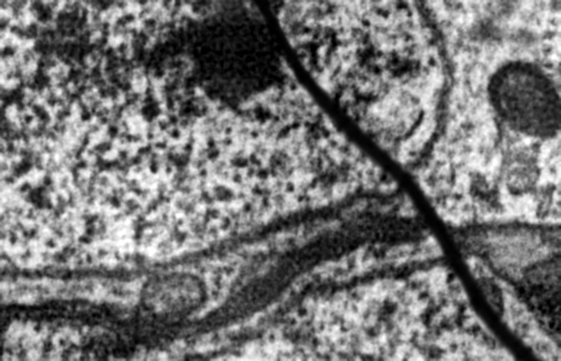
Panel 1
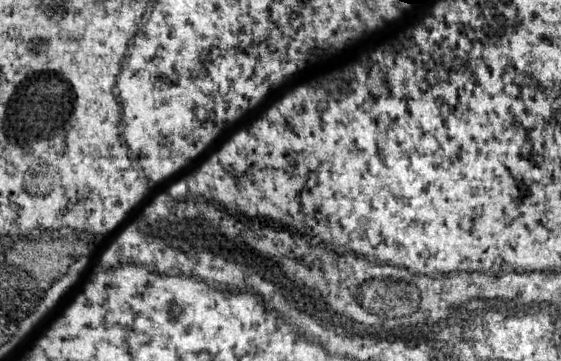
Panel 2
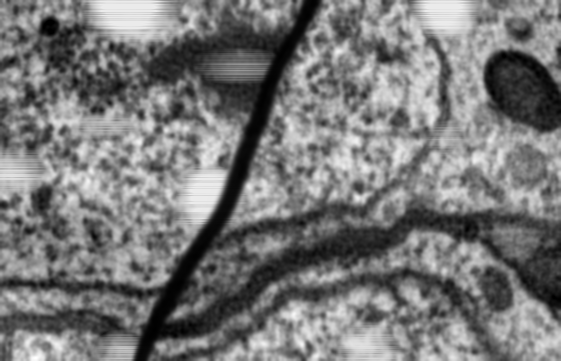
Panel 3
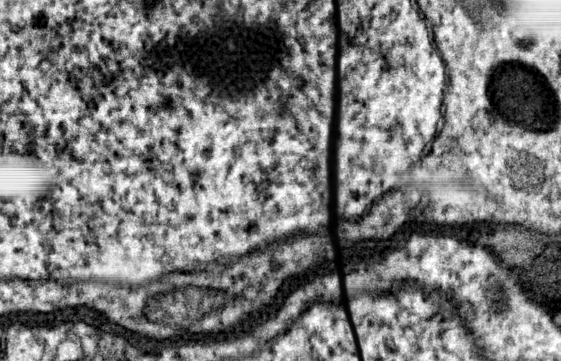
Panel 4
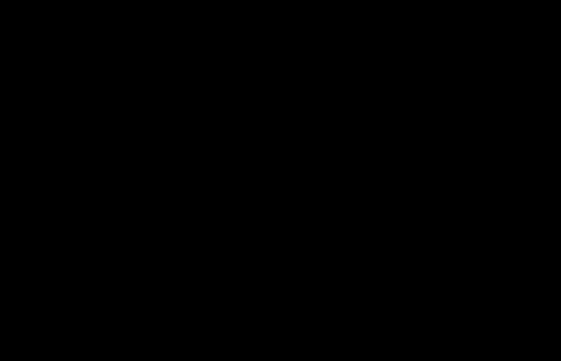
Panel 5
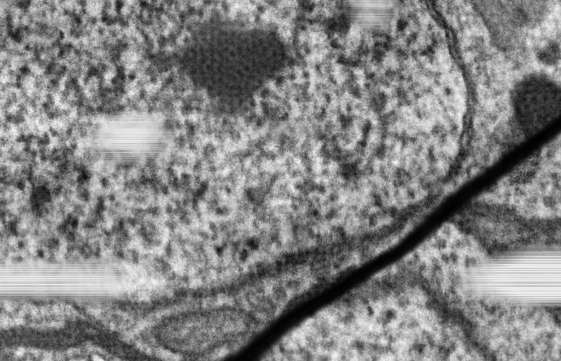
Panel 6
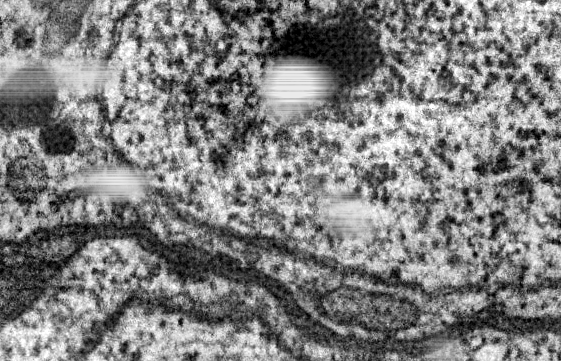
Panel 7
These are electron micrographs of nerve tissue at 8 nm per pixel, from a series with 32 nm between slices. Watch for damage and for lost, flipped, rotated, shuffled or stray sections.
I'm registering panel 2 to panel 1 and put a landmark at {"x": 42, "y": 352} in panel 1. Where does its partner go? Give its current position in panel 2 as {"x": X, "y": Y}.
{"x": 514, "y": 347}

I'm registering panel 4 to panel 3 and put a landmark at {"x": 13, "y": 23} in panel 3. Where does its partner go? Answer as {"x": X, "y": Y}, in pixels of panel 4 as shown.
{"x": 4, "y": 17}

